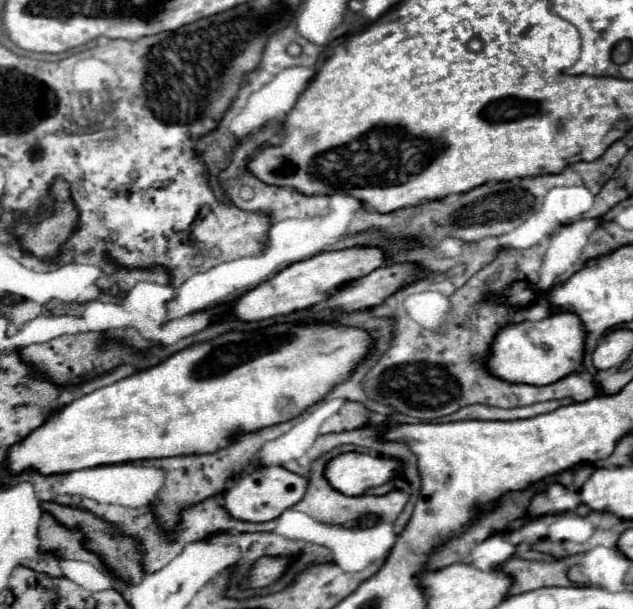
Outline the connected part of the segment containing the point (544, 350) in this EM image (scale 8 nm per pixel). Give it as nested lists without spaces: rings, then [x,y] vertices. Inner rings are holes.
[[[558,311],[542,321],[522,321],[500,329],[492,345],[488,369],[504,381],[550,385],[578,371],[582,367],[584,351],[584,327],[580,327],[580,319],[570,311]]]

